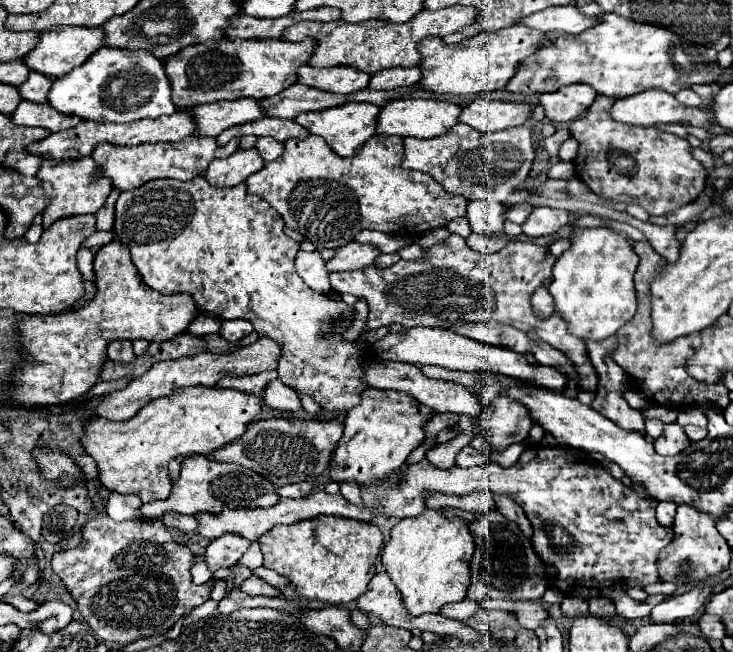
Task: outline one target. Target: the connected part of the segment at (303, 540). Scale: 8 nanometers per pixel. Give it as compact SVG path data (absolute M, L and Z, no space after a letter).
M318 515L316 519L308 519L304 523L294 523L288 527L276 525L266 535L260 535L258 543L264 555L264 567L280 575L288 575L292 585L306 599L320 599L324 603L350 603L368 589L370 579L376 575L376 557L380 553L384 537L380 529L372 523L346 519L346 517Z

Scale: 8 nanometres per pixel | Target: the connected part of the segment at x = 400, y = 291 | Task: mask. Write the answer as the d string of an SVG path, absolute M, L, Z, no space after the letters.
M450 235L446 241L440 241L434 247L424 249L422 259L398 261L396 265L386 267L386 269L378 269L378 267L370 265L370 267L356 269L356 271L330 273L330 283L332 283L332 289L338 293L352 293L352 295L364 297L368 301L370 315L366 321L366 331L378 329L382 325L392 325L392 323L398 323L402 327L418 327L418 325L422 325L422 327L454 327L458 323L478 323L478 321L510 323L524 333L536 331L536 335L542 341L564 351L576 363L576 369L580 371L580 377L582 377L580 387L584 391L596 391L598 379L594 379L594 367L590 365L590 361L586 357L586 343L582 339L568 335L566 323L556 312L549 319L538 319L532 313L530 297L532 297L534 289L540 287L544 283L544 279L548 279L552 275L554 263L556 263L556 257L546 247L538 247L534 243L512 241L502 251L484 255L484 253L470 249L466 245L464 237Z

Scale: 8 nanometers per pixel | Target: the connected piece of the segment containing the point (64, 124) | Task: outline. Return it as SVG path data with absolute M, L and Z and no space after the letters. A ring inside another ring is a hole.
M22 101L16 107L16 111L10 115L10 119L14 125L42 127L52 133L76 127L80 123L80 119L68 119L68 115L60 115L58 111L52 111L48 103L32 103L32 101Z

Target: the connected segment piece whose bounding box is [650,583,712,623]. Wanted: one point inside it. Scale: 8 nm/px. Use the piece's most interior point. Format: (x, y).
(676, 607)

